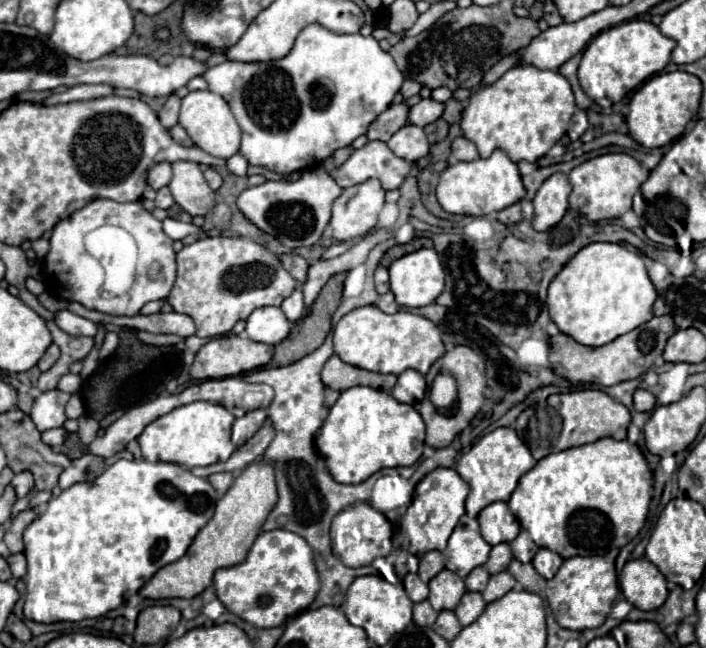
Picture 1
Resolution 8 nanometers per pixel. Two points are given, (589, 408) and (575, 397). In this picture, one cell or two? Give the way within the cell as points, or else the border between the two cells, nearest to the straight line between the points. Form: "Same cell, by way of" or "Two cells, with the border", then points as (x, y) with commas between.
Same cell, by way of (584, 400)

